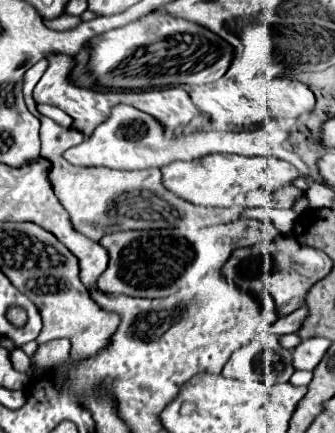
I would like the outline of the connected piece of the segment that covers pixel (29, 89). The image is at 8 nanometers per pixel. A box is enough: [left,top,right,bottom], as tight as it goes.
[23,59,48,116]

